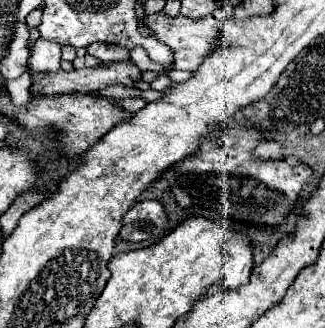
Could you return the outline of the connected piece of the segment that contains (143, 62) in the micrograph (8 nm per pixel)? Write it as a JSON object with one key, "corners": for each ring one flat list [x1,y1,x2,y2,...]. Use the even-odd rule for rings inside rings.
{"corners":[[136,47,130,51,130,59,132,59,132,61,134,61,134,63,136,63,136,65,138,65,138,67,140,67,143,72,155,71,167,73,172,69,167,65,162,65,160,63,152,61,148,57,146,51,141,47]]}

